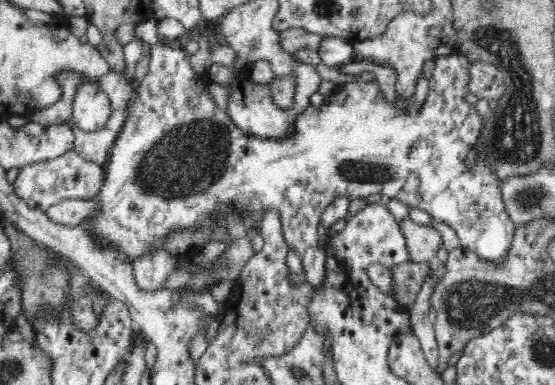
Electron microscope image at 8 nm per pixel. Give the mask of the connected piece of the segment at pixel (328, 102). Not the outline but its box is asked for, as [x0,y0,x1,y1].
[87,17,517,287]

